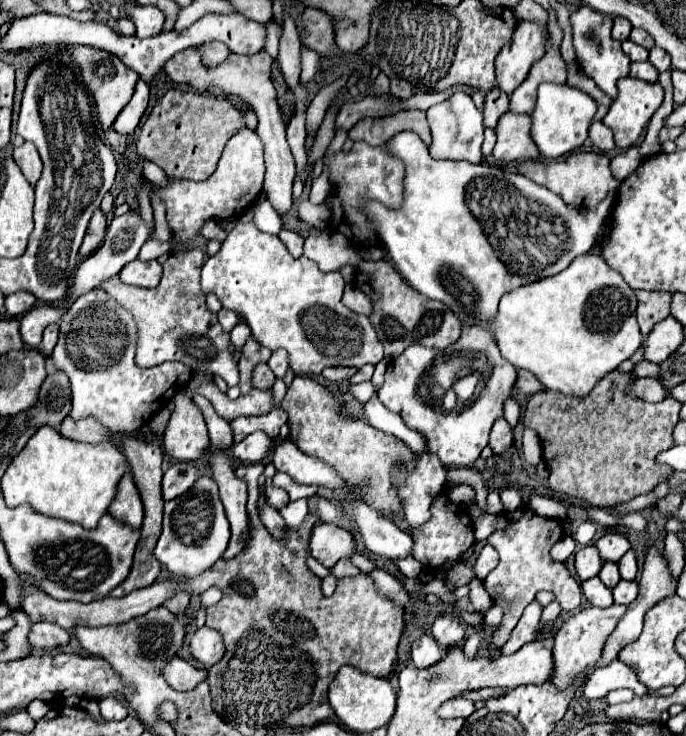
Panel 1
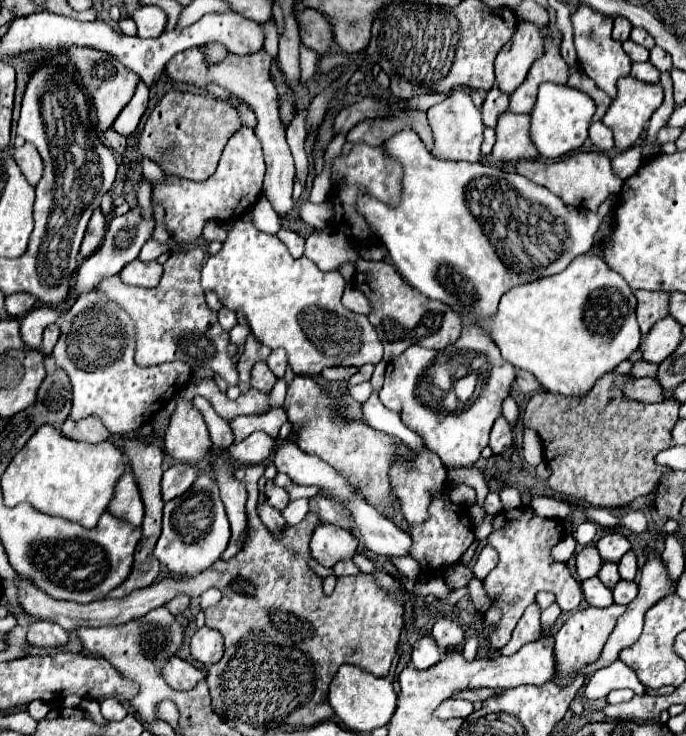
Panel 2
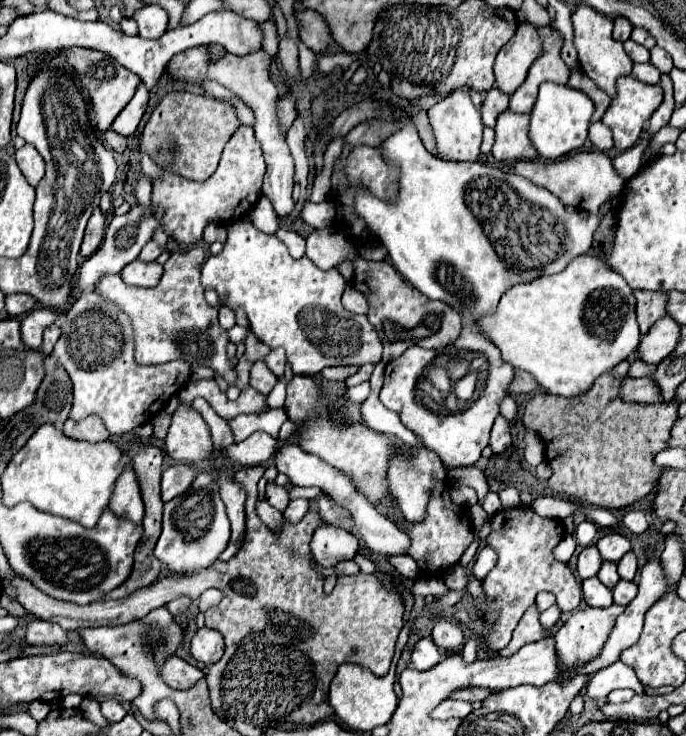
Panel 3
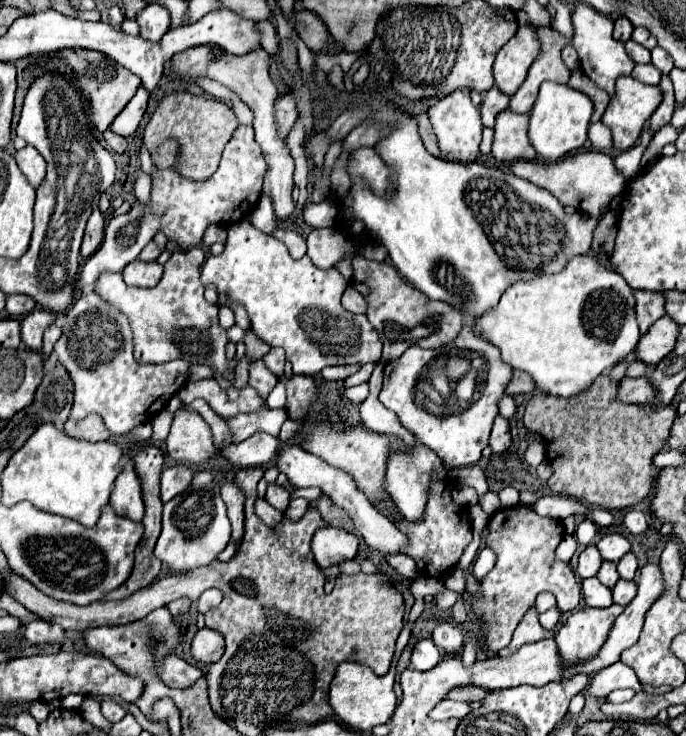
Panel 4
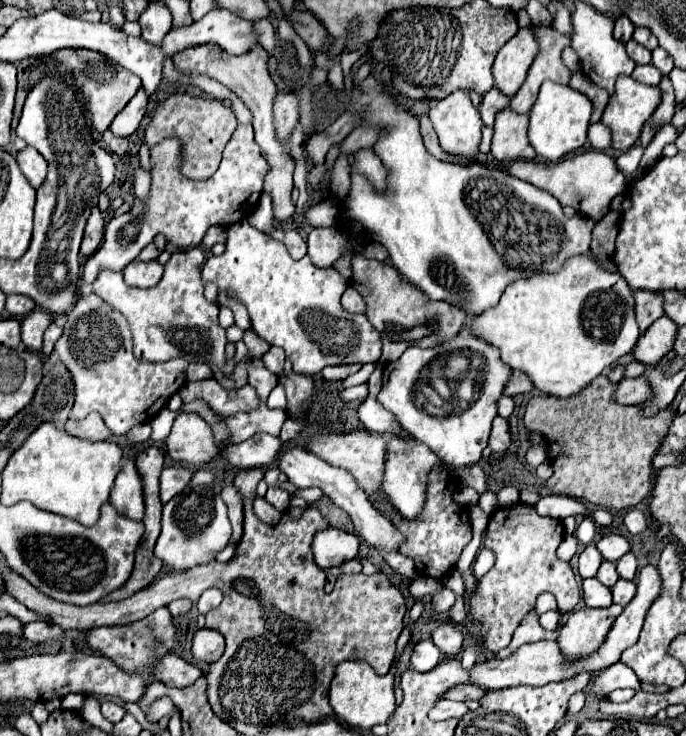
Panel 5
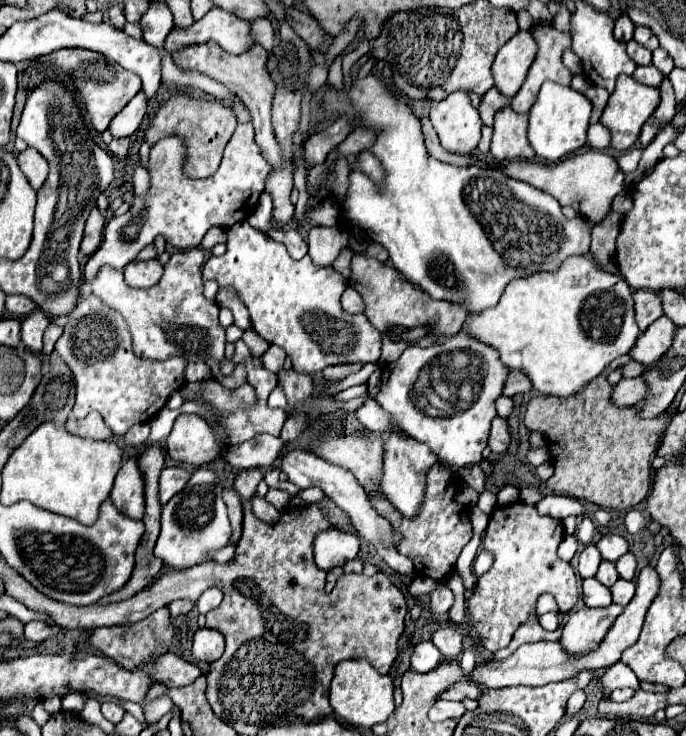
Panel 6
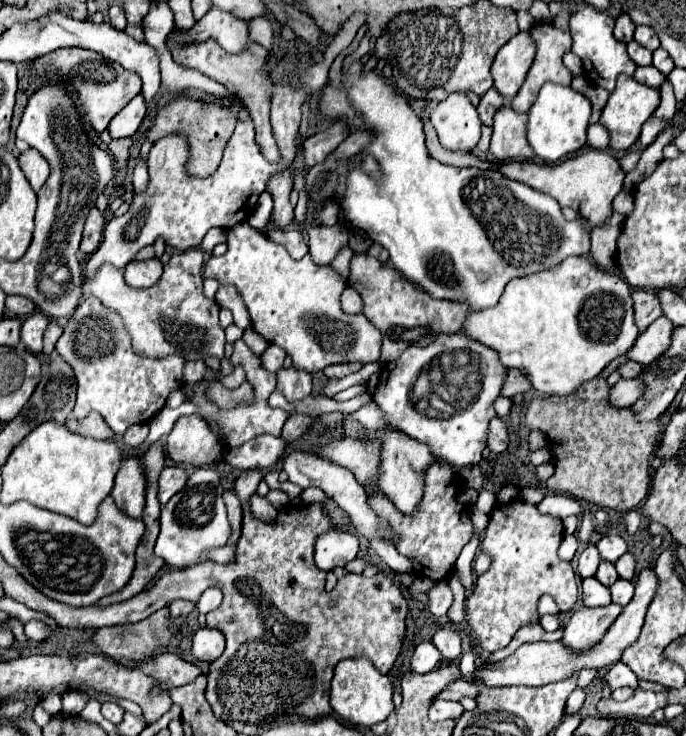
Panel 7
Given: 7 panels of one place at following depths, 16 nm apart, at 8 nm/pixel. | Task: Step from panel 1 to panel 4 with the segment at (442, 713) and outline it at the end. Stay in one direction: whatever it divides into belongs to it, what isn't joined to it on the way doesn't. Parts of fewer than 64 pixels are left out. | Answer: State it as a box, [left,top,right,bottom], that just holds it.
[430,700,470,720]

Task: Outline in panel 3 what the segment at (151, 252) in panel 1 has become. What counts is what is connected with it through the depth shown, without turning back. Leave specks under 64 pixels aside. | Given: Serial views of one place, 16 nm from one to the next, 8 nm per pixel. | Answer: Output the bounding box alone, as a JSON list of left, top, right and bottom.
[138,240,166,262]

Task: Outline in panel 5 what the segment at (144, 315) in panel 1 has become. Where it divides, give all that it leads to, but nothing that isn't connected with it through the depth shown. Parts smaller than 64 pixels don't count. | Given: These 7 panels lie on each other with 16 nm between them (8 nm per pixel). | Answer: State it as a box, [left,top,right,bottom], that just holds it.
[90,248,226,366]

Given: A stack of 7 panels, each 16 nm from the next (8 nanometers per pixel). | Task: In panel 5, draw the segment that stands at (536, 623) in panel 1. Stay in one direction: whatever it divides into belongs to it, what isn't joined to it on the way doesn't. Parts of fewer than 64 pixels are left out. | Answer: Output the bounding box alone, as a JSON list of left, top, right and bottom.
[494,612,558,658]

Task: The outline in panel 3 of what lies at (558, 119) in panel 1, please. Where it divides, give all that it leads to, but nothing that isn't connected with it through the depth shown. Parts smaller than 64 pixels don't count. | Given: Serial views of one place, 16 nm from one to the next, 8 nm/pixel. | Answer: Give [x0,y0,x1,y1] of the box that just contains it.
[528,82,594,160]

